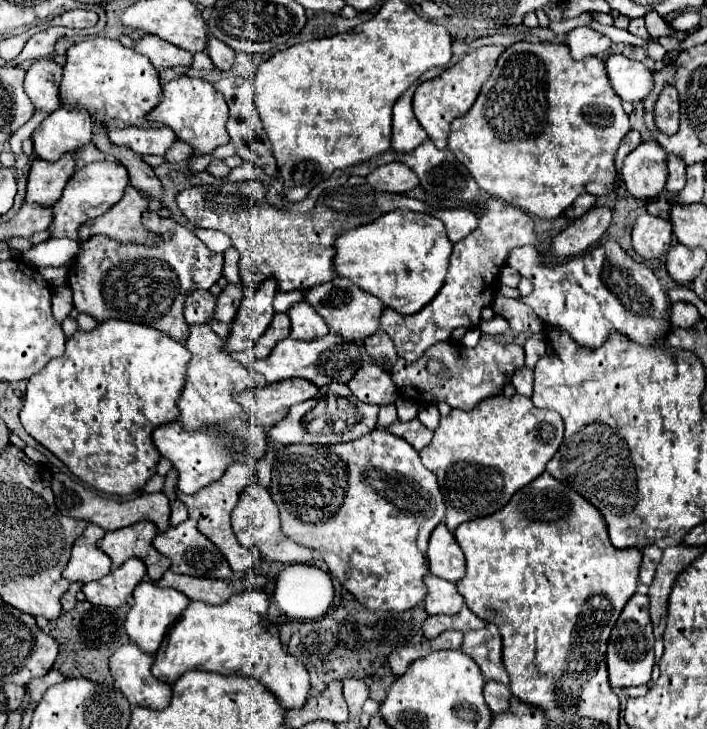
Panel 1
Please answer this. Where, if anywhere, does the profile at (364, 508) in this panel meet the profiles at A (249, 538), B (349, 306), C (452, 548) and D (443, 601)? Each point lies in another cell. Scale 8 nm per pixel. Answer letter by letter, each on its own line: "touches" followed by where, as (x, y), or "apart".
A: touches (283, 531)
B: apart
C: touches (427, 545)
D: touches (426, 588)

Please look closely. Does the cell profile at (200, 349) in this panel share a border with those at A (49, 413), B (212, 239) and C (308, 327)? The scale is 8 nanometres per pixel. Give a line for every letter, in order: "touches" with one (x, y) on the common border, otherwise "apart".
A: touches (184, 381)
B: apart
C: apart

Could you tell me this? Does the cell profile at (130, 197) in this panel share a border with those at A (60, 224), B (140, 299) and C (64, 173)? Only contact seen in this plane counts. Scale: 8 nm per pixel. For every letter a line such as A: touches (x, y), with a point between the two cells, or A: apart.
A: touches (102, 213)
B: touches (128, 241)
C: apart

